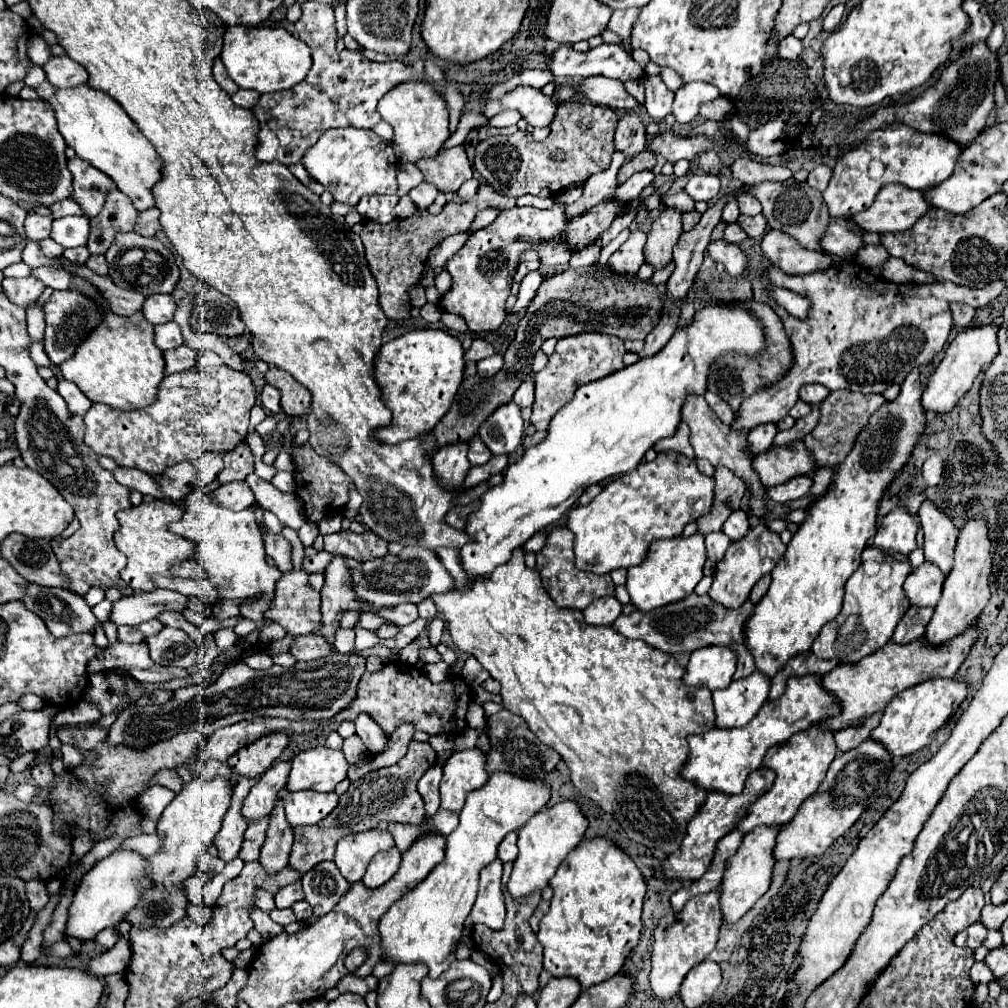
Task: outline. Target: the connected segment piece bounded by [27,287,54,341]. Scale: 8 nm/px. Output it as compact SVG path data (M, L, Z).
M46 287L35 305L31 305L27 309L27 331L31 341L40 341L43 339L45 330L43 305L53 292L54 290L52 288Z

